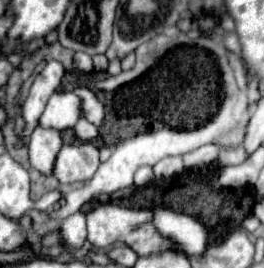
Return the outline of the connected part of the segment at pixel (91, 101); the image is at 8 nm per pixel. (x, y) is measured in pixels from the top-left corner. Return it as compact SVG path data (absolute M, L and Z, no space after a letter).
M79 87L79 89L75 89L75 93L81 97L81 101L83 101L83 117L89 121L89 123L93 123L95 127L99 127L101 125L101 121L103 121L103 105L97 101L97 97L89 91L89 89L85 89L85 87Z

